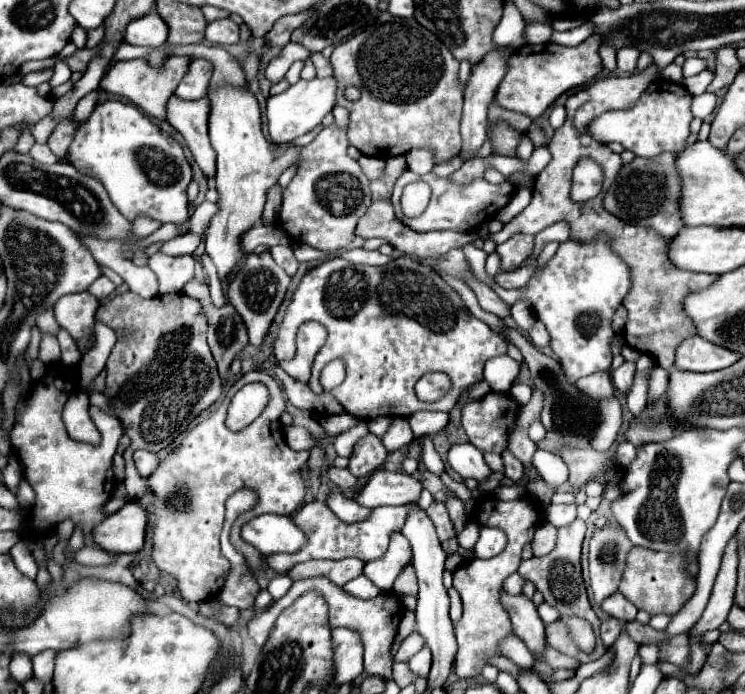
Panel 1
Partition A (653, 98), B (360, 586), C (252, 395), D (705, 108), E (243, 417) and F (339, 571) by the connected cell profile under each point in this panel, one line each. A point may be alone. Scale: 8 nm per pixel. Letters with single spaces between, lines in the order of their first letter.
A
B
C E
D
F

